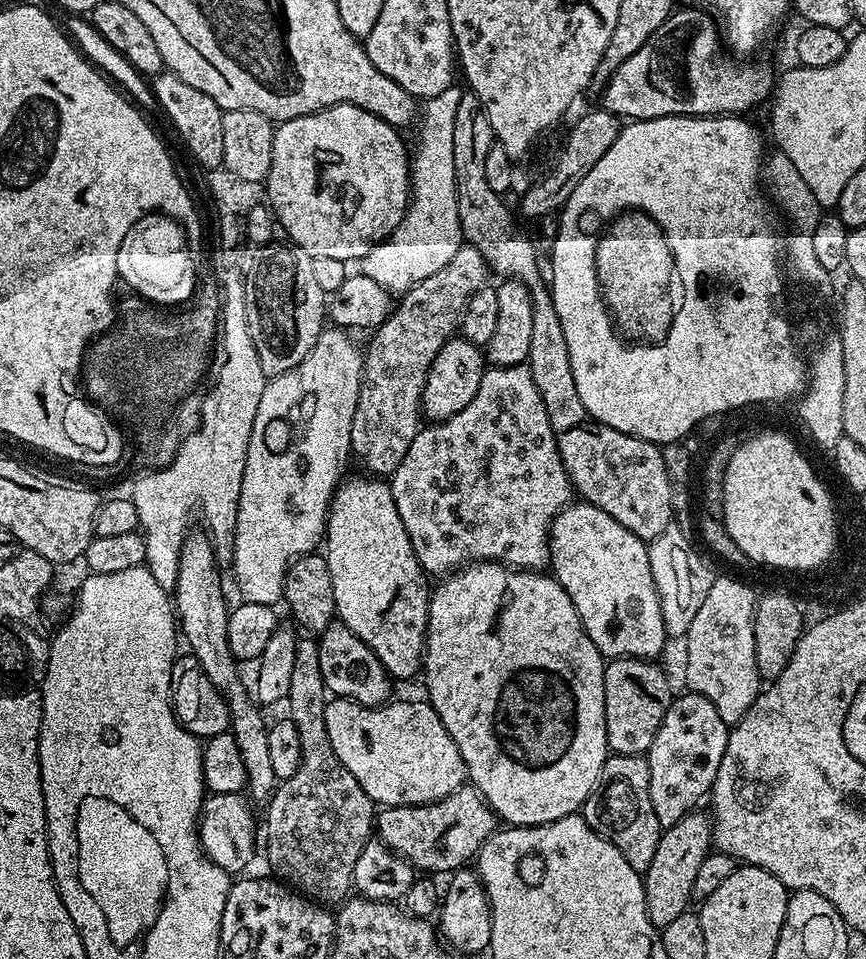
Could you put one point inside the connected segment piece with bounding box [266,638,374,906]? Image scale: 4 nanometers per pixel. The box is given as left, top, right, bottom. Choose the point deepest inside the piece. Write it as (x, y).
(319, 821)

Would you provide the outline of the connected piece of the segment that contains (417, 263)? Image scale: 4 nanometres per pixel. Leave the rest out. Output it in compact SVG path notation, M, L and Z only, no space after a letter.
M453 86L442 90L434 98L423 101L418 112L418 123L415 125L416 149L410 152L410 199L408 209L404 211L402 222L392 232L386 241L386 248L392 253L388 256L388 264L380 260L374 269L375 275L384 278L388 275L392 280L408 280L415 282L422 278L430 278L434 270L439 270L458 254L458 250L465 243L462 226L458 222L458 198L454 186L454 114L458 114L458 102L461 89Z

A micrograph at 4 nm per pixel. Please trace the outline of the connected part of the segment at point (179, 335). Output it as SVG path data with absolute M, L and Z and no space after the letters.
M140 295L126 296L121 304L119 301L118 315L111 326L91 341L85 351L82 388L87 399L123 429L131 447L132 444L136 447L137 458L145 464L143 467L155 470L165 468L184 445L185 438L195 433L199 424L201 427L210 384L200 379L208 375L211 377L218 368L218 312L212 308L157 306Z

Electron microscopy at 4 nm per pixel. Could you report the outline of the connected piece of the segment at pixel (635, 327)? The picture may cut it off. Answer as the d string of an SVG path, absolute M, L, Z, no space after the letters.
M625 210L605 227L596 241L596 287L612 317L612 323L625 341L637 344L658 344L670 330L684 294L676 278L676 263L664 231L648 215L639 210Z

